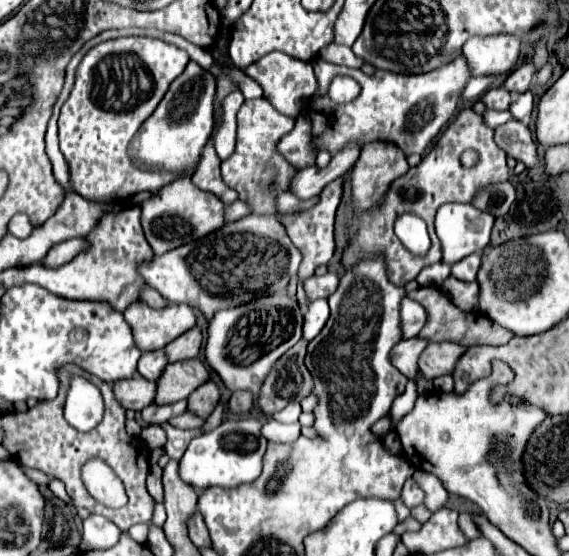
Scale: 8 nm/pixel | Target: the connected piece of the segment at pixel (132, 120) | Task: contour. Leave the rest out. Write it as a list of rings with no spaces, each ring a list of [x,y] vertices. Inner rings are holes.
[[[116,38],[94,46],[78,66],[76,84],[62,106],[60,150],[70,166],[72,186],[86,200],[104,202],[108,196],[130,198],[138,192],[156,192],[178,178],[172,172],[144,172],[128,158],[128,144],[140,124],[156,110],[162,94],[184,72],[188,54],[154,38]]]

